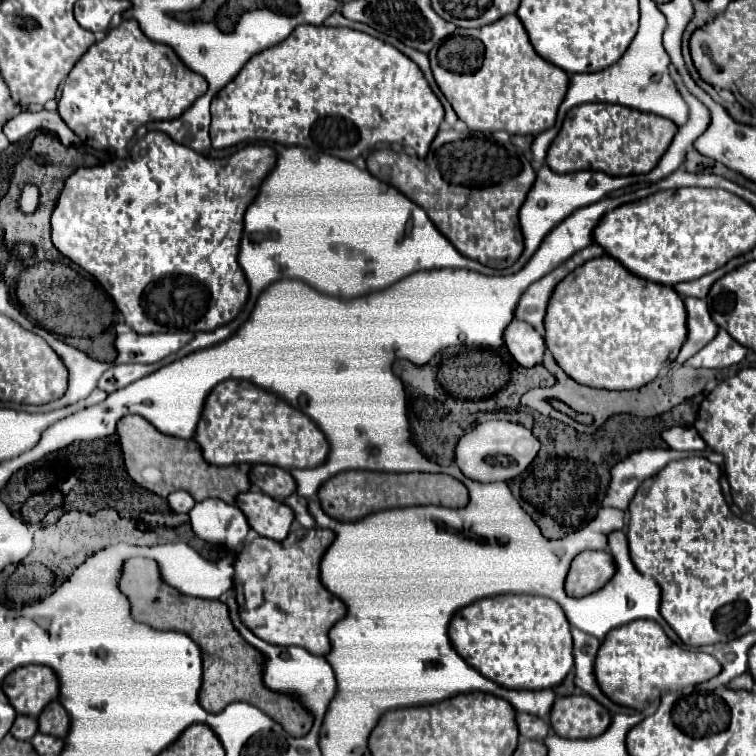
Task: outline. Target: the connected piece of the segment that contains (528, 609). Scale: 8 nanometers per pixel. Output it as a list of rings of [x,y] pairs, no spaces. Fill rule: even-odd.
[[[507,594],[477,600],[453,616],[449,638],[469,666],[505,688],[553,688],[573,668],[571,624],[563,608],[545,596]]]

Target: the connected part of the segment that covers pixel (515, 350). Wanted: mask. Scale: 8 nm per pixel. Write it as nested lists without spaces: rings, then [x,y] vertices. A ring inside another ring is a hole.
[[[513,320],[505,330],[505,344],[511,356],[525,368],[533,368],[543,360],[545,338],[527,322]]]

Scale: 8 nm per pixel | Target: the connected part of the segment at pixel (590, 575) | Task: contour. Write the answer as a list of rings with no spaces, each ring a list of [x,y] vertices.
[[[585,550],[575,556],[571,562],[571,570],[565,580],[565,590],[569,596],[587,596],[591,592],[601,590],[617,572],[615,560],[611,552],[595,552]]]

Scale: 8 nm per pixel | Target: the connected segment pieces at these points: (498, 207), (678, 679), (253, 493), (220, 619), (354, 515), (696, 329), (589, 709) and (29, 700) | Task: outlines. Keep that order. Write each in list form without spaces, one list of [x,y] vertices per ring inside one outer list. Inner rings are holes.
[[[439,130],[427,158],[421,160],[417,156],[407,156],[405,152],[383,148],[367,156],[367,170],[381,182],[395,186],[407,198],[419,204],[427,212],[431,222],[439,228],[439,232],[463,256],[491,268],[509,268],[519,260],[525,248],[521,226],[519,226],[519,208],[523,206],[527,192],[535,182],[535,170],[529,164],[529,160],[511,142],[501,144],[491,134],[487,136],[473,130],[465,130],[465,132]]]
[[[637,620],[609,632],[595,660],[595,676],[601,690],[617,704],[643,710],[667,690],[705,682],[721,672],[721,664],[705,652],[687,652],[671,642],[653,620]]]
[[[249,490],[245,494],[239,494],[237,506],[249,518],[249,526],[259,536],[265,536],[271,540],[285,540],[289,534],[291,522],[295,520],[295,514],[287,504],[259,490]]]
[[[129,558],[125,562],[121,592],[131,602],[131,612],[137,622],[143,622],[157,630],[177,630],[189,634],[203,652],[203,686],[199,692],[199,702],[207,712],[221,712],[231,702],[247,702],[263,710],[269,718],[279,722],[287,734],[305,736],[311,730],[313,714],[289,694],[271,692],[263,684],[263,664],[265,656],[247,644],[235,630],[229,618],[227,604],[219,600],[205,600],[195,596],[185,596],[171,588],[159,572],[159,564],[151,558]]]
[[[341,472],[329,478],[321,490],[319,500],[323,510],[341,520],[361,520],[367,514],[387,510],[387,508],[401,508],[401,506],[419,506],[419,504],[439,504],[449,508],[463,508],[469,502],[469,492],[463,482],[447,474],[389,474],[389,472]]]
[[[685,298],[685,308],[687,308],[687,326],[689,326],[689,336],[685,346],[681,348],[677,362],[689,360],[693,354],[697,354],[707,342],[715,338],[719,328],[715,326],[709,306],[705,300],[699,298]]]
[[[589,694],[557,698],[551,710],[551,726],[563,738],[595,738],[611,724],[611,714]]]
[[[29,664],[9,674],[3,682],[3,690],[17,714],[37,718],[49,702],[57,700],[59,680],[49,666]]]

